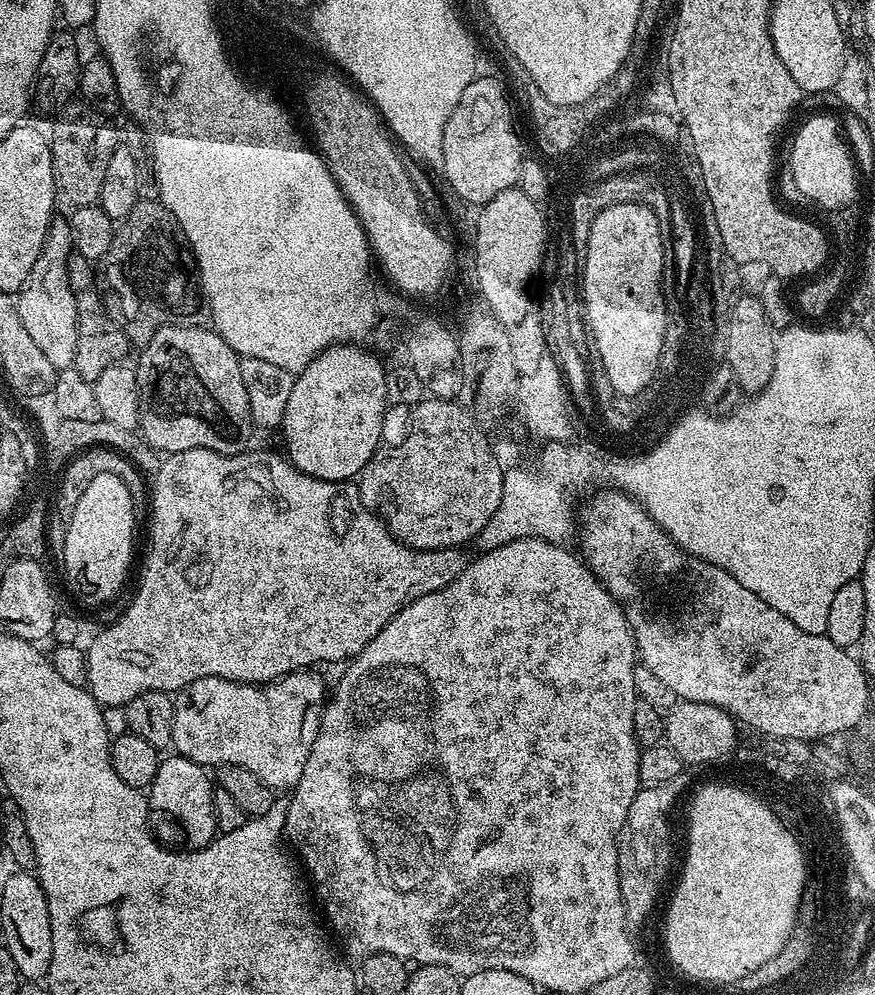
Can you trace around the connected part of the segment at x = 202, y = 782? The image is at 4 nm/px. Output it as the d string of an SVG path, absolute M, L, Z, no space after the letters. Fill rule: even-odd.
M179 754L168 755L161 759L158 774L154 774L154 782L151 788L147 789L148 807L153 813L161 812L162 815L169 816L184 831L185 849L199 850L218 836L212 801L214 784L209 773L208 776L204 773L207 772L205 765L196 764L193 760L187 760L185 756Z

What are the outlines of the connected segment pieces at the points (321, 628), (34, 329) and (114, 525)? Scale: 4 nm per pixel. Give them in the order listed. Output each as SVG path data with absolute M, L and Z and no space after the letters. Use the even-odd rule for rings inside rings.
M199 448L199 449L198 449L198 450L182 450L182 451L181 451L181 452L173 452L173 453L171 453L171 454L168 454L168 455L165 455L165 456L164 456L164 457L163 457L163 459L161 459L161 461L160 461L160 468L159 468L159 469L157 469L157 471L156 471L156 472L155 472L155 473L154 473L154 479L156 479L156 481L154 481L154 482L153 482L153 484L152 484L152 481L151 481L151 484L150 484L150 513L151 513L151 512L152 512L152 529L150 529L150 530L149 530L149 532L148 532L148 553L146 553L146 554L145 554L145 556L144 556L144 569L142 569L142 570L141 570L141 572L140 572L140 585L138 585L138 586L137 586L137 588L136 588L136 597L134 597L134 598L133 598L133 600L132 600L132 601L130 601L130 602L129 602L129 604L128 604L128 609L126 609L126 610L125 610L125 612L124 612L124 613L122 613L122 614L121 614L121 616L120 616L120 617L118 617L118 618L117 618L117 620L116 620L116 624L112 624L112 625L110 625L110 626L109 626L109 628L104 628L104 629L102 629L102 630L101 630L101 632L100 632L100 633L98 633L98 634L97 634L97 636L96 636L96 637L94 637L94 638L93 638L93 640L92 640L92 645L90 645L90 646L89 646L89 645L87 645L87 648L86 648L86 655L87 655L87 658L88 658L88 683L87 683L87 685L86 685L86 687L87 687L87 689L88 689L88 691L89 691L89 692L91 692L91 694L92 694L92 697L93 697L93 698L94 698L94 699L95 699L95 700L96 700L96 701L98 701L98 702L99 702L99 704L100 704L100 705L101 705L101 706L103 706L103 707L104 707L104 708L118 708L118 707L121 707L121 706L123 706L123 705L125 705L125 704L128 704L128 703L130 703L130 701L131 701L131 700L133 700L133 699L134 699L134 698L138 698L138 694L146 694L146 693L147 693L147 692L167 692L167 693L169 693L169 694L175 694L175 693L177 693L177 692L179 692L179 691L180 691L180 689L181 689L181 688L184 688L184 687L186 687L186 685L188 685L188 684L189 684L189 683L190 683L190 682L194 682L194 681L195 681L195 680L197 680L197 679L198 679L198 678L210 678L210 677L211 677L211 676L217 676L217 677L218 677L218 678L226 678L226 679L227 679L227 680L233 680L233 681L234 681L234 682L242 682L242 683L243 683L243 684L271 684L271 683L272 683L272 681L274 681L274 680L281 680L281 679L282 679L282 678L283 678L283 676L289 676L289 675L290 675L290 673L291 673L291 672L298 672L298 671L301 671L301 670L308 670L308 669L311 669L311 668L312 668L312 667L313 667L313 666L320 666L320 665L316 665L316 664L324 664L324 663L328 663L328 664L336 664L336 663L338 663L338 662L339 662L339 660L344 660L344 661L343 661L343 662L348 662L348 661L351 661L351 660L352 660L352 659L353 659L353 658L355 658L355 657L357 657L357 656L359 656L359 655L360 655L360 651L362 651L362 649L363 649L363 648L364 648L364 647L365 647L365 646L367 646L367 644L369 644L369 642L371 642L371 640L373 640L373 638L374 638L374 637L376 637L376 636L377 636L377 635L378 635L378 633L379 633L379 632L381 632L381 631L382 631L382 630L383 630L383 628L384 628L384 627L385 627L385 626L386 626L386 622L390 622L390 621L391 621L391 620L393 620L393 618L395 618L395 616L396 616L396 615L398 615L398 614L399 614L399 612L400 612L400 611L401 611L401 610L403 610L403 608L405 608L405 606L407 606L407 605L408 605L408 604L409 604L409 603L410 603L410 602L414 602L414 601L415 601L415 600L417 600L417 599L418 599L418 598L422 598L422 597L423 597L423 596L425 596L425 595L426 595L426 594L434 594L434 590L442 590L442 589L443 589L443 588L445 588L445 587L446 587L446 586L450 586L450 582L454 582L454 578L458 578L458 574L462 574L462 573L463 573L463 572L464 572L464 570L465 570L465 565L464 565L464 564L463 564L463 563L461 563L461 564L460 564L460 556L459 556L459 555L460 555L460 554L461 554L461 553L460 553L460 552L459 552L459 551L457 551L457 549L454 549L454 548L445 548L445 549L443 549L443 550L437 550L437 551L435 551L435 552L421 552L421 551L420 551L420 549L419 549L419 548L409 548L409 547L408 547L408 545L407 545L407 544L404 544L404 543L403 543L403 542L401 542L401 541L400 541L400 540L395 540L395 538L393 538L393 537L392 537L392 534L391 534L391 532L389 532L389 531L388 531L388 529L387 529L387 528L385 528L385 526L384 526L384 522L383 522L383 520L381 520L381 519L380 519L380 517L379 517L379 516L377 516L377 515L376 515L376 513L375 513L375 511L373 511L373 509L371 509L371 508L367 508L367 507L366 507L366 505L364 505L364 503L363 503L363 502L362 502L362 498L361 498L361 497L360 497L360 490L359 490L359 487L357 487L357 485L356 485L356 484L355 484L355 483L352 483L352 482L349 482L349 481L347 481L347 480L323 480L323 479L322 479L322 478L314 478L314 477L313 477L313 476L311 476L311 475L310 475L310 474L306 474L306 473L305 473L305 472L303 472L303 471L302 471L302 470L298 470L298 469L297 469L297 468L295 468L295 466L293 466L293 464L292 464L292 461L291 461L291 460L289 460L289 459L288 459L288 457L287 457L287 455L284 455L284 454L281 454L281 453L280 453L280 452L279 452L279 451L277 451L277 452L278 452L278 453L276 453L276 452L252 452L252 451L253 451L253 450L245 450L245 451L243 451L243 452L241 452L241 453L240 453L240 455L239 455L239 456L227 456L227 455L226 455L226 454L218 454L218 453L217 453L217 452L215 452L215 451L214 451L214 450L202 450L202 449L201 449L201 448Z
M53 219L48 227L46 238L40 247L34 266L20 287L16 305L23 326L30 338L45 354L50 364L57 370L71 367L77 354L77 302L76 293L70 286L68 259L74 254L72 246L72 225L67 219Z
M98 474L90 486L82 490L78 506L74 506L66 540L62 565L68 584L88 604L104 604L120 592L128 567L132 564L132 531L136 528L130 490L114 474ZM133 512L133 513L132 513Z

